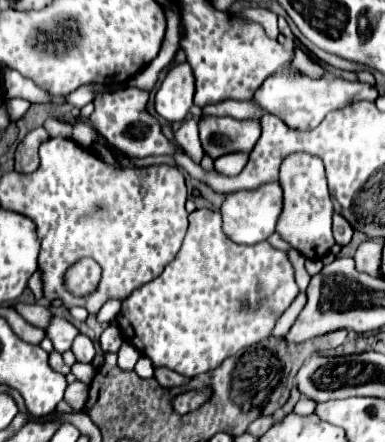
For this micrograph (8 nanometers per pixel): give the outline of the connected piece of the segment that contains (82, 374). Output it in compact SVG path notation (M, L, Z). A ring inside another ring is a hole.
M76 362L76 366L72 366L72 374L74 374L80 382L84 382L84 384L92 384L96 370L94 370L92 364L80 364L80 362Z

